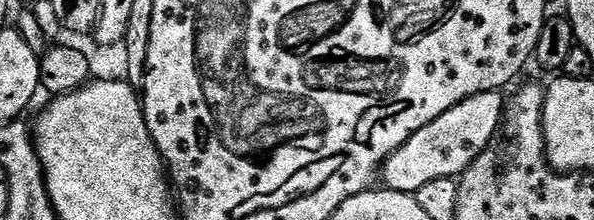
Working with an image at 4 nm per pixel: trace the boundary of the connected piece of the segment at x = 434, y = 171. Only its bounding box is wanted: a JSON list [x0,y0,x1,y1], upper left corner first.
[382,91,506,194]

